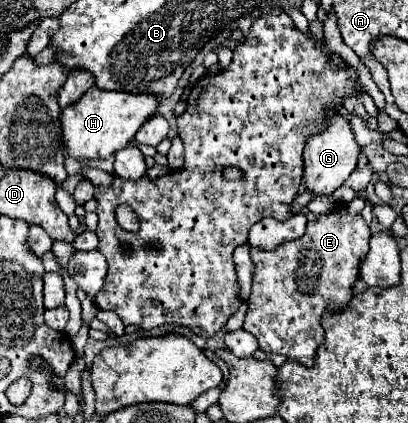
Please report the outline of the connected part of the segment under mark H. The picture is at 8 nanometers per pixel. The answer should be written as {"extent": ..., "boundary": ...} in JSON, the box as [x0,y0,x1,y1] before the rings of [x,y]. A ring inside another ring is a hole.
{"extent":[60,87,158,157],"boundary":[[[92,87],[82,95],[80,101],[66,107],[60,115],[64,147],[72,157],[110,157],[116,151],[130,145],[136,131],[146,123],[146,119],[156,115],[158,105],[158,95],[134,95],[124,91],[104,91]]]}

